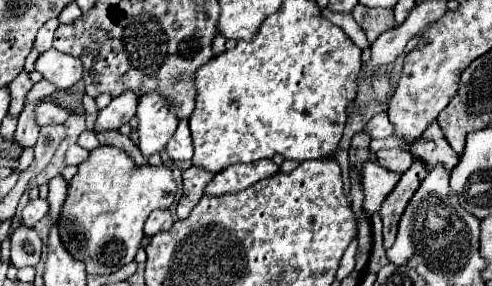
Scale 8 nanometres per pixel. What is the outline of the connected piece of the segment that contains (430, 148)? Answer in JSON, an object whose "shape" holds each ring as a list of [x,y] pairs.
{"shape":[[[433,122],[429,126],[429,130],[425,130],[423,138],[419,142],[415,142],[409,150],[427,166],[427,170],[435,168],[435,164],[443,164],[447,170],[453,170],[455,164],[459,162],[459,154],[455,154],[455,150],[451,150],[451,146],[443,138],[443,132],[437,122]]]}

